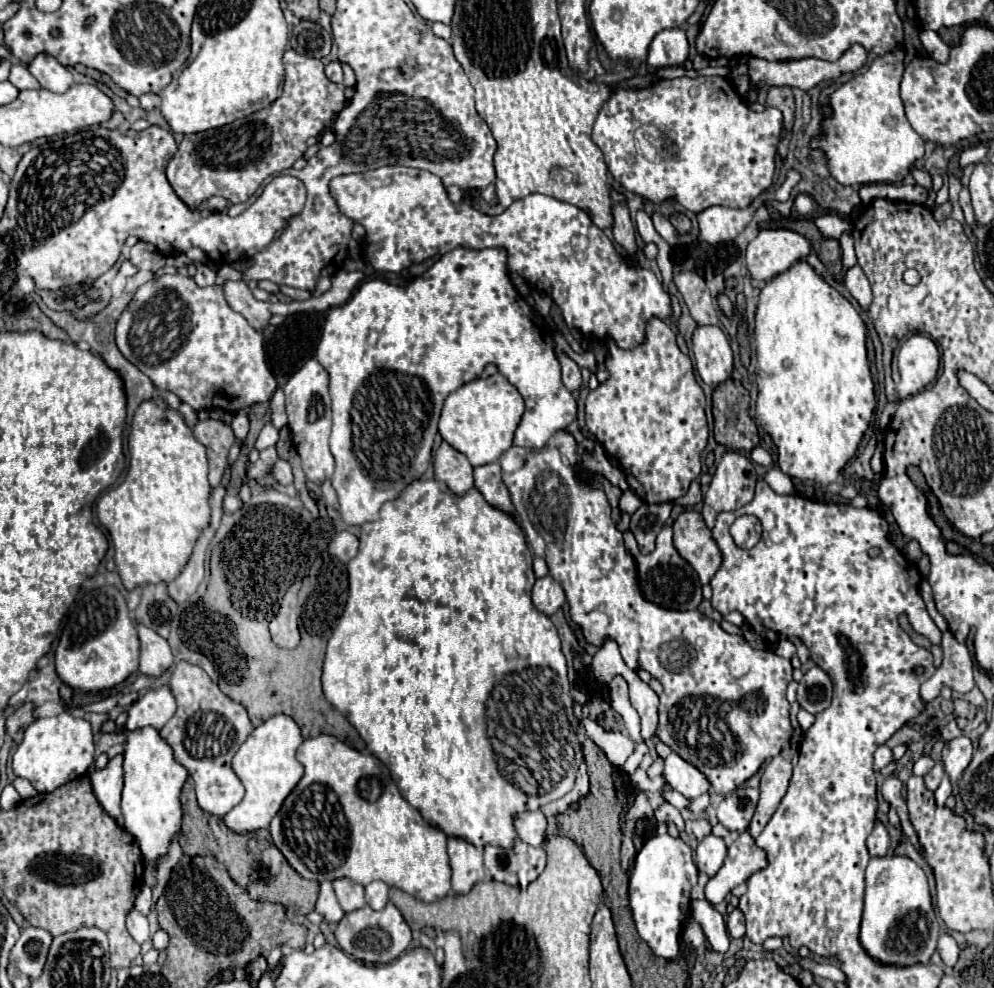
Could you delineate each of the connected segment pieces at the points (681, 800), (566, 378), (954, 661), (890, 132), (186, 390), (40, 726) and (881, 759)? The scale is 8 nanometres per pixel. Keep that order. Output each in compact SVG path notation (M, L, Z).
M666 790L666 792L664 792L664 800L670 802L670 804L674 804L674 806L680 808L680 810L682 810L686 804L690 804L690 802L688 802L680 792L676 792L676 790Z
M560 352L560 354L558 354L558 360L560 360L560 366L562 366L562 382L566 384L566 388L568 388L570 392L578 390L580 384L582 384L578 364L576 364L566 352Z
M942 632L942 650L944 650L944 660L940 668L934 672L934 676L928 682L922 684L920 690L920 696L926 702L938 698L944 686L956 692L970 692L976 686L972 678L968 648L956 642L956 638L950 632Z
M896 48L878 56L866 72L856 74L830 96L834 116L824 120L824 136L812 140L812 146L828 154L830 174L840 184L902 184L910 166L924 156L924 140L908 124L900 100L902 72L904 50Z
M164 274L138 288L116 324L116 346L122 356L144 372L158 388L174 392L194 410L224 408L236 412L258 402L268 402L276 390L276 380L264 360L264 338L222 296L220 286L200 288L194 278Z
M62 712L52 718L38 718L26 728L24 740L20 742L12 758L12 768L16 776L28 778L38 792L52 792L60 788L64 782L84 776L92 762L94 736L90 722L84 718L74 718L68 712Z
M886 744L878 746L878 750L874 752L874 770L880 770L880 768L884 768L886 764L890 764L890 760L894 760L894 758L892 758L892 752L890 752L890 748L888 748Z

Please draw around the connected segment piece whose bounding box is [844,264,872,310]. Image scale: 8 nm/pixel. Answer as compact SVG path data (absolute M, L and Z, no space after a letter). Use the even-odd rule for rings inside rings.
M858 264L848 268L848 272L844 276L844 284L850 290L850 294L858 300L858 304L866 310L872 300L872 290L870 290L870 282L868 282L864 270Z

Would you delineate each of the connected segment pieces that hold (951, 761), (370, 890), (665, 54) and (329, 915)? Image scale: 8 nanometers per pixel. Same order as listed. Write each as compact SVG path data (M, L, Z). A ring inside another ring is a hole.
M960 736L960 738L950 740L948 750L944 746L942 762L944 762L944 768L946 768L952 782L962 778L962 774L968 768L970 760L972 760L972 742L970 742L968 736Z
M380 880L370 882L366 886L366 904L374 910L382 910L388 902L388 890L390 886L386 882L380 882Z
M682 28L662 30L648 48L648 64L654 68L676 66L688 58L688 40Z
M332 882L320 884L320 896L318 896L318 902L316 902L316 910L324 916L324 920L328 924L336 924L344 916L344 910L340 908L338 898L332 890Z

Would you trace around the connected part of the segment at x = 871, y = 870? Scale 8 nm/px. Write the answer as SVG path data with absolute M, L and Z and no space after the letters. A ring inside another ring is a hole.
M902 856L870 858L860 926L860 944L868 956L886 966L928 964L936 950L938 934L940 930L924 870L910 858Z

